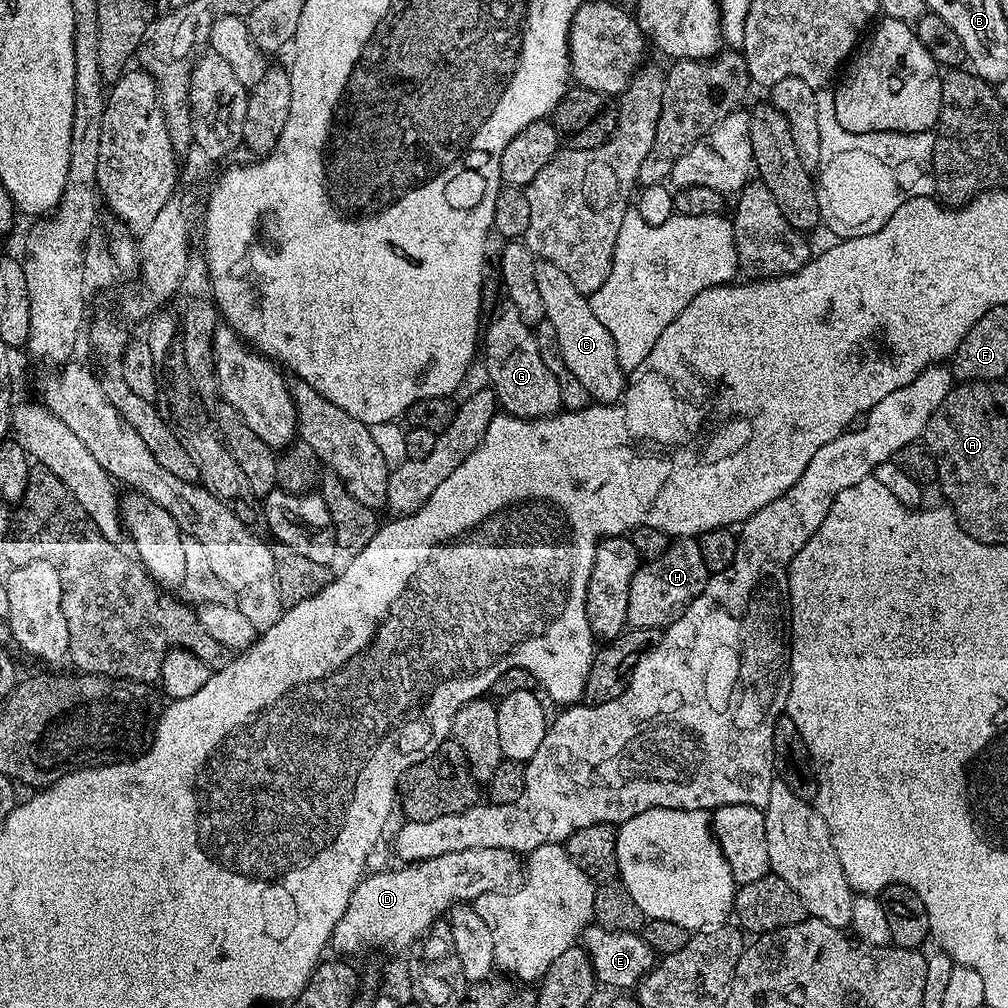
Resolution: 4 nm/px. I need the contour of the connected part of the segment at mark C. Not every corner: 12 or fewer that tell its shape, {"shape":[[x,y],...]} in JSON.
{"shape":[[554,263],[534,281],[558,350],[597,404],[623,397],[626,373],[592,301]]}

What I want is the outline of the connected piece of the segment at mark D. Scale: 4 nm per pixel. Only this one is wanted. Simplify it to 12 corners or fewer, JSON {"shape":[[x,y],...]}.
{"shape":[[454,850],[365,875],[330,941],[411,949],[453,905],[503,893],[517,853]]}

